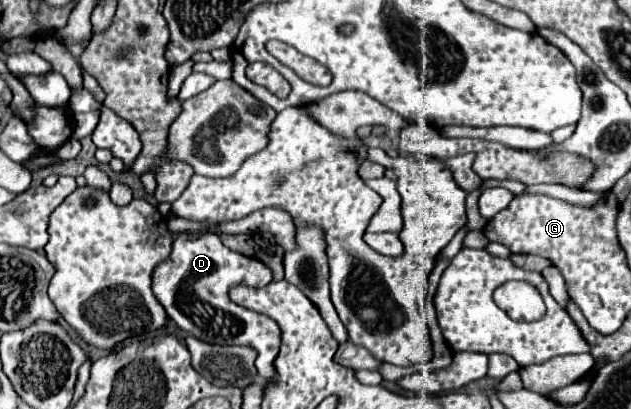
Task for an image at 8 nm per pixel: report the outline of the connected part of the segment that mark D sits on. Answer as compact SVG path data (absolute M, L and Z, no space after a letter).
M186 232L176 234L172 254L154 268L152 290L166 314L188 334L208 344L234 344L250 346L256 350L256 368L264 380L274 374L274 358L280 348L278 324L262 314L254 314L230 302L228 290L234 284L266 286L272 282L272 270L258 258L244 256L226 248L218 236L200 234L192 236Z

